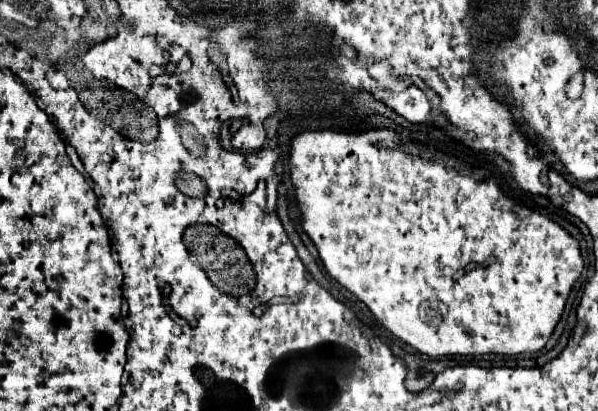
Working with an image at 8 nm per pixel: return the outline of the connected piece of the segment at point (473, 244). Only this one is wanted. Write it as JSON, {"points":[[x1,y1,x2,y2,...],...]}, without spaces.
{"points":[[334,130,302,132,290,144,290,172,292,172,292,182,296,186,296,198,302,210,302,226,306,234,312,238,312,242,316,244,326,272,340,286,344,286,358,300,362,300,386,330,390,330,402,342,410,344,420,354,438,358,438,356,452,356,452,354,514,356,524,352,538,352,552,336,554,326,562,316,572,284,582,274,582,256,580,256,578,242,556,222,506,198,500,192,494,178,490,178,488,182,476,182,472,176,457,170,453,166,454,161,456,157,453,155,443,154,433,147,431,150,429,146,412,141,408,137,399,138,390,130,362,132,362,134,344,134]]}

